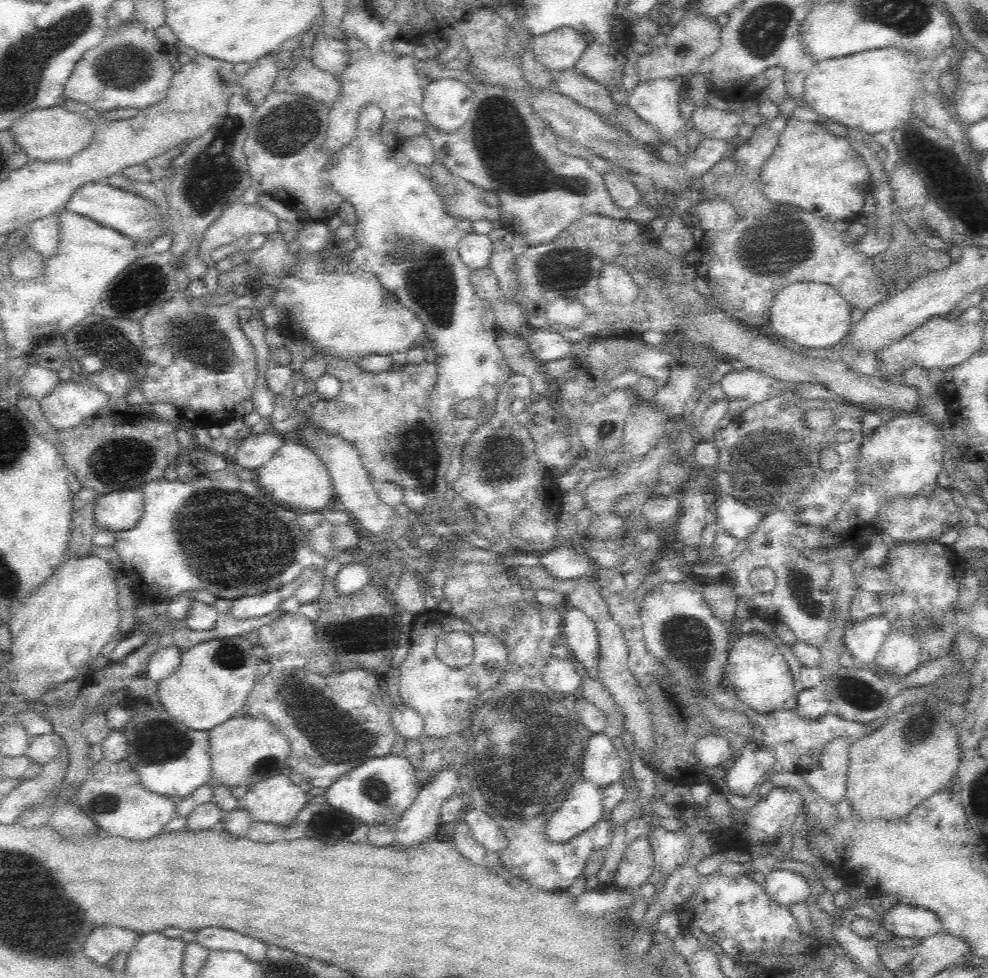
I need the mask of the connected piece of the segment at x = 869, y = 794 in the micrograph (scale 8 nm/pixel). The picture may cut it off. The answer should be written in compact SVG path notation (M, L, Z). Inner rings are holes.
M927 697L912 698L901 712L890 714L886 717L886 723L871 734L858 737L849 746L845 798L860 818L873 819L884 816L889 819L904 816L926 797L946 789L946 784L957 774L963 752L956 725L940 712L934 703L926 699Z

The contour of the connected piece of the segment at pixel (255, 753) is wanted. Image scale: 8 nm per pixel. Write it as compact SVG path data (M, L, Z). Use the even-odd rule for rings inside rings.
M248 715L232 717L207 731L207 733L209 734L211 779L231 789L236 788L236 786L247 789L256 782L282 774L284 768L288 767L286 764L289 753L288 739L269 720L249 717Z

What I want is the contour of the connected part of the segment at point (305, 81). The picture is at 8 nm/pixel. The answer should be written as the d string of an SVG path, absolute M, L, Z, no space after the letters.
M306 56L297 60L286 83L288 93L309 96L328 107L342 94L338 76L318 69Z

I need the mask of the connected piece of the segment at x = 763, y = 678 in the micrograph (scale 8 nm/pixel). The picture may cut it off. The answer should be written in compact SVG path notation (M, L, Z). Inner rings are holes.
M754 632L741 633L730 649L724 666L724 683L730 685L738 699L750 709L764 714L782 709L784 702L796 693L793 674L774 641Z

